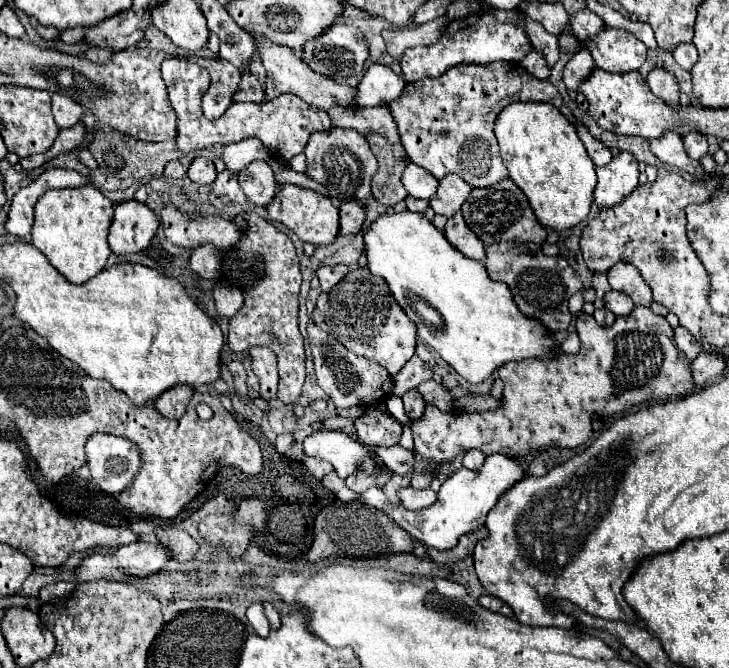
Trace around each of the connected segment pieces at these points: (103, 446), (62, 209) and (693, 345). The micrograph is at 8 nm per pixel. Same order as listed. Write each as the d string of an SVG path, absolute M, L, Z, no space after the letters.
M92 434L86 442L86 456L94 482L108 494L126 490L140 470L138 446L120 436Z
M92 184L78 188L48 190L36 202L32 224L32 244L48 258L48 262L72 284L84 284L104 270L110 252L108 228L112 224L114 204Z
M678 326L674 332L676 332L676 338L674 338L676 346L686 354L688 360L694 360L702 352L702 344L682 326Z

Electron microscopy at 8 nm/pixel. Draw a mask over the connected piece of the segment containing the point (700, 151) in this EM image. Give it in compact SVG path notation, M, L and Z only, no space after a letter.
M698 132L686 134L686 136L682 138L682 142L684 142L684 148L686 148L686 154L688 154L690 158L694 158L694 160L700 160L700 158L708 152L708 142L706 142L706 138L704 138L702 134L698 134Z

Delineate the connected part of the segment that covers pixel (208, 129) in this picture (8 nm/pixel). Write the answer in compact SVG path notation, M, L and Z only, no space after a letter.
M168 58L162 64L162 78L168 86L170 92L170 102L172 108L176 110L178 116L178 136L176 136L176 146L180 152L190 152L196 148L210 148L210 146L226 146L234 144L246 138L258 138L274 158L280 160L290 160L296 154L304 152L304 146L308 142L308 136L316 130L330 130L332 120L326 110L312 108L304 104L298 96L278 96L276 100L266 100L262 104L238 104L230 106L220 120L206 120L202 116L202 96L208 90L210 84L210 74L200 68L198 64L190 60L178 60L178 58Z

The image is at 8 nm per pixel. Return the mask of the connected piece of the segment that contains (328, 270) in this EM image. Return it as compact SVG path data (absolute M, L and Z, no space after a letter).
M336 264L336 266L320 266L316 270L318 278L320 278L320 286L322 286L322 292L328 292L334 284L338 284L344 276L346 276L348 268L344 264Z

